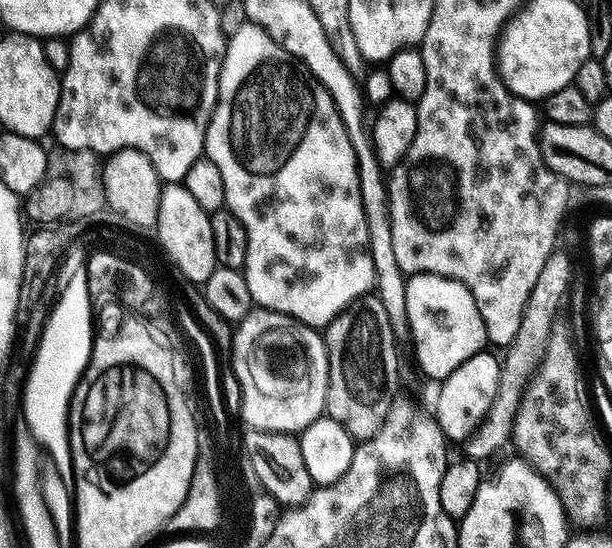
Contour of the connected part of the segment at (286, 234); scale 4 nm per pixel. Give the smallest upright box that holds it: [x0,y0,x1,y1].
[204,22,375,330]

